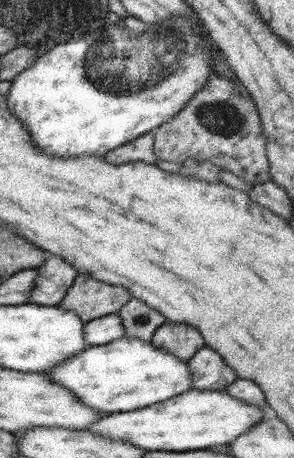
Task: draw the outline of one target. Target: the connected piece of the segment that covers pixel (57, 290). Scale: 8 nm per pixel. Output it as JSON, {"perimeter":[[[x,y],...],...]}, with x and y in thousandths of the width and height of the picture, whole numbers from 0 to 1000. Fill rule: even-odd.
{"perimeter":[[[160,557],[156,570],[122,585],[126,609],[95,642],[116,666],[190,668],[245,624],[265,596],[204,561]]]}

